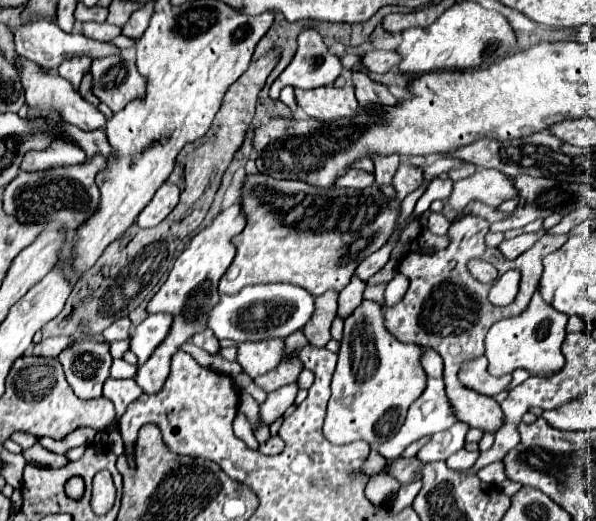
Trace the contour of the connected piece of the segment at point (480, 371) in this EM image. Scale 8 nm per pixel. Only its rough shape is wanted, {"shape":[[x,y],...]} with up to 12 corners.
{"shape":[[486,357],[466,361],[458,379],[466,389],[492,397],[510,375],[492,377]]}

